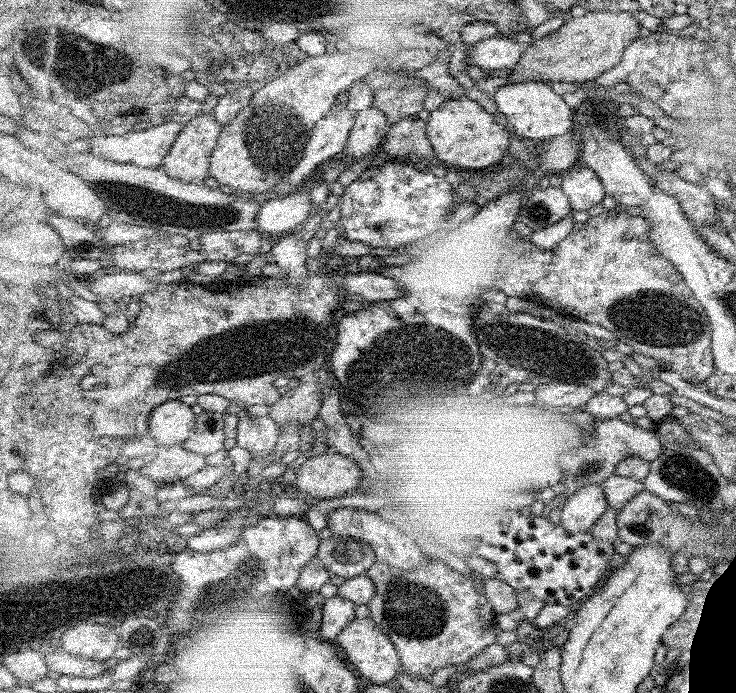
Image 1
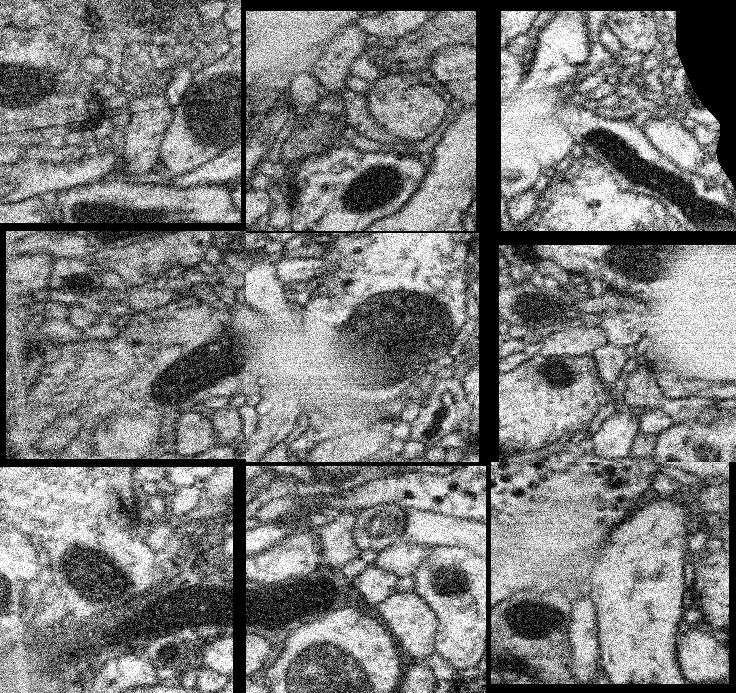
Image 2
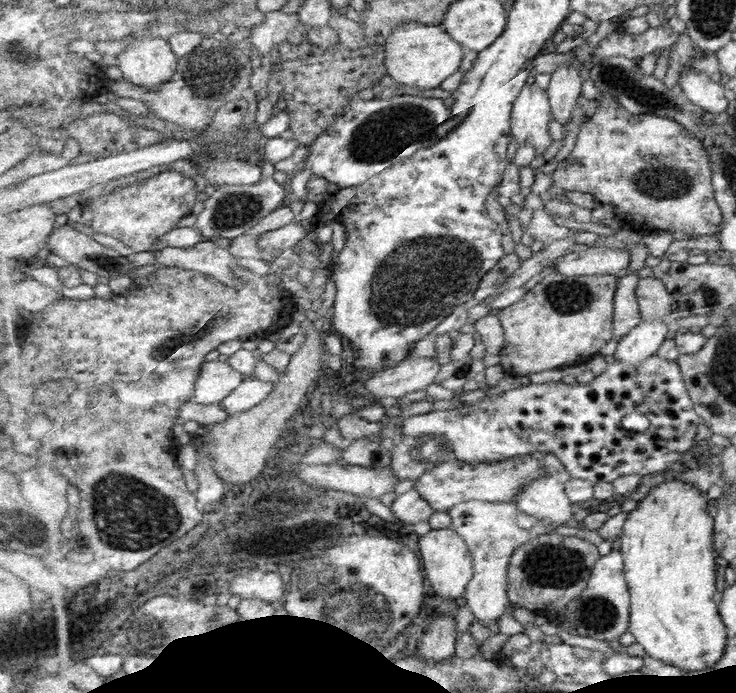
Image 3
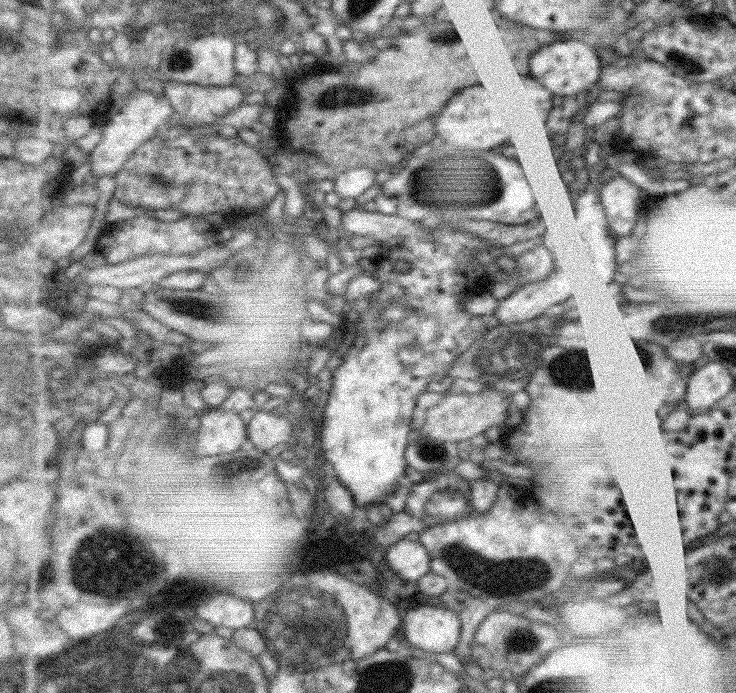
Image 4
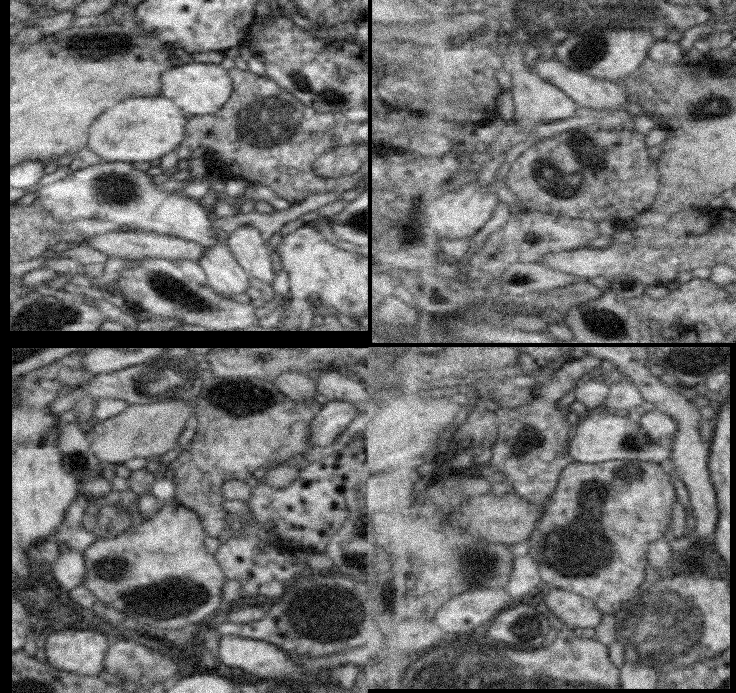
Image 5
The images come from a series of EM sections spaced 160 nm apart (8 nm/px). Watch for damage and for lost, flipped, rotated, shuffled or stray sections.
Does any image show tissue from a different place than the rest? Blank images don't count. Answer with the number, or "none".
none

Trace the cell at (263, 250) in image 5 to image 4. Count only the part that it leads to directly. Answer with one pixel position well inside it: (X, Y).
(622, 198)

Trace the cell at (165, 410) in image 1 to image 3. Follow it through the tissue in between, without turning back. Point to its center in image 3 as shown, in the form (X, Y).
(218, 381)

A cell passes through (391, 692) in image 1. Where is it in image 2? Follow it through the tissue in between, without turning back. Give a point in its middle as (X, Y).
(419, 686)

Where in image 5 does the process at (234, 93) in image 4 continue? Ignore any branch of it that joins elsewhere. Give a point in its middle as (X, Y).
(592, 93)

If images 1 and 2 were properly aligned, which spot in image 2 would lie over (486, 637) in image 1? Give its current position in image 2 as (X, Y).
(518, 576)

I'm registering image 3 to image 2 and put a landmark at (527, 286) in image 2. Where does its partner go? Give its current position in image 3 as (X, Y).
(540, 211)

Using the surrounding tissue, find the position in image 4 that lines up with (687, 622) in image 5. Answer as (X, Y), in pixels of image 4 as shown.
(330, 612)

